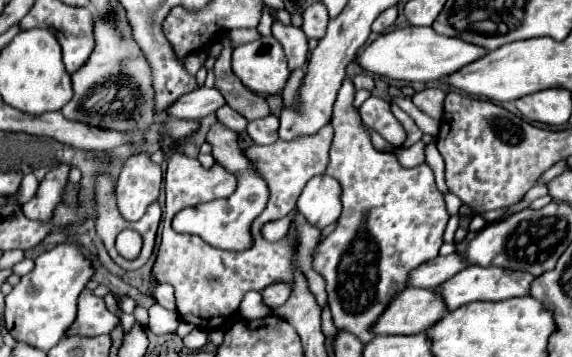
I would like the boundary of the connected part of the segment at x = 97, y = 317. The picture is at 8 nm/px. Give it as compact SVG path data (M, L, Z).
M84 290L78 298L78 316L66 330L66 336L100 336L110 334L118 326L118 318L104 306L104 300Z

